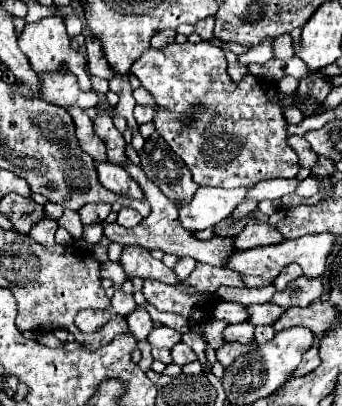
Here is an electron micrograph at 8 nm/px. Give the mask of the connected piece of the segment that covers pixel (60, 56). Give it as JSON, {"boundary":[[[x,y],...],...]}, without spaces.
{"boundary":[[[48,17],[38,23],[26,25],[22,35],[18,37],[18,45],[24,51],[24,55],[30,59],[30,65],[36,73],[62,73],[64,71],[64,73],[76,75],[82,89],[92,87],[88,79],[88,71],[86,71],[86,57],[72,49],[70,37],[66,35],[66,29],[64,29],[64,21],[60,17]]]}

